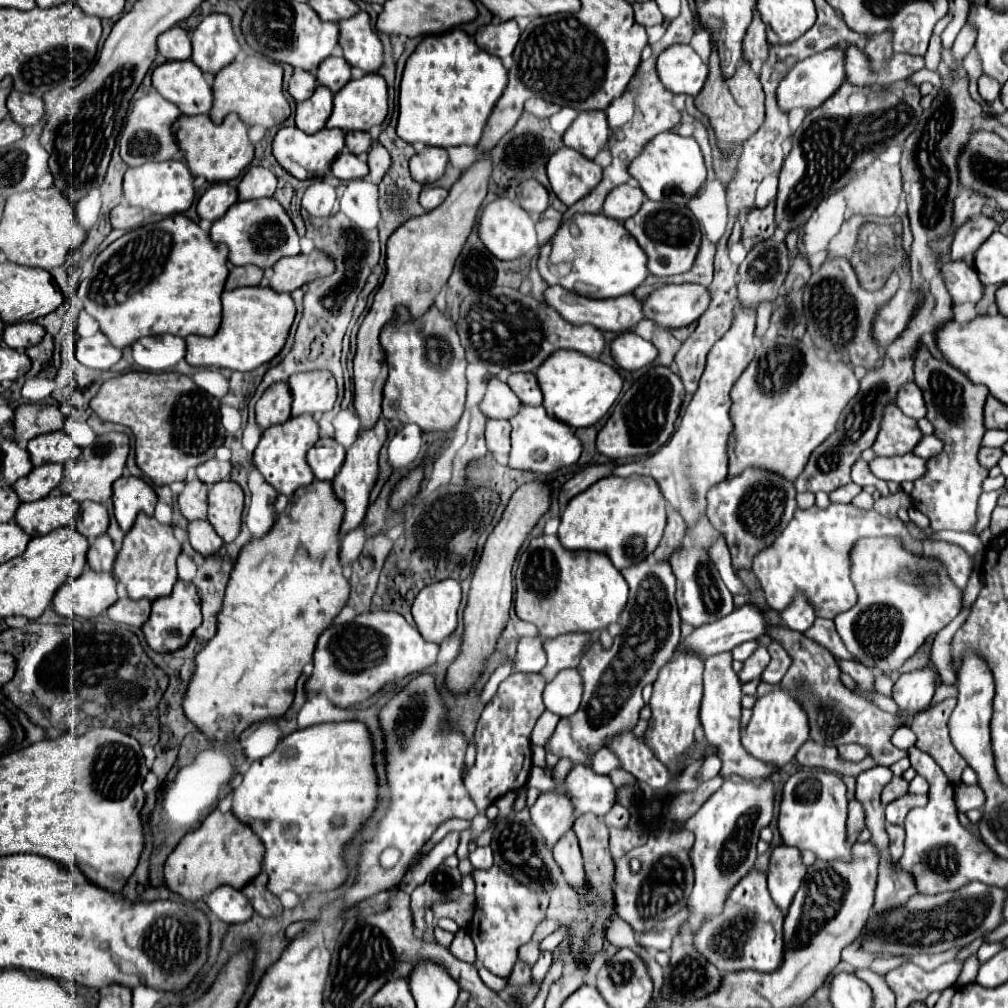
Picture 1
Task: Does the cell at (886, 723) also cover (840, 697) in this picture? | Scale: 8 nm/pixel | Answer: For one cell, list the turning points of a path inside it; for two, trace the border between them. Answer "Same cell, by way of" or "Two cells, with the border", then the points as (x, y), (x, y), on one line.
Same cell, by way of (874, 720), (869, 709)

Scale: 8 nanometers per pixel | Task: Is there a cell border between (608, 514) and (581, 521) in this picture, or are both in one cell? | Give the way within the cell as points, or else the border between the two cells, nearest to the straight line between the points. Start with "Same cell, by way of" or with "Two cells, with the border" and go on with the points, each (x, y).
Same cell, by way of (594, 517)

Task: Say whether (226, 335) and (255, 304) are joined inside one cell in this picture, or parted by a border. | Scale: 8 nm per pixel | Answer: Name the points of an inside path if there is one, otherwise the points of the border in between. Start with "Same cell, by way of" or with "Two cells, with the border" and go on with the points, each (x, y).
Same cell, by way of (238, 323)

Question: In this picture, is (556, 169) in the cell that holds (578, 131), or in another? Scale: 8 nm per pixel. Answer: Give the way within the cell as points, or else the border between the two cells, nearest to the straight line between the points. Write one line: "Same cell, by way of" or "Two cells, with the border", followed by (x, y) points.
Two cells, with the border (562, 145), (567, 148), (572, 148), (573, 150), (577, 150), (577, 152), (580, 152), (585, 158), (589, 158), (589, 160), (594, 160)

